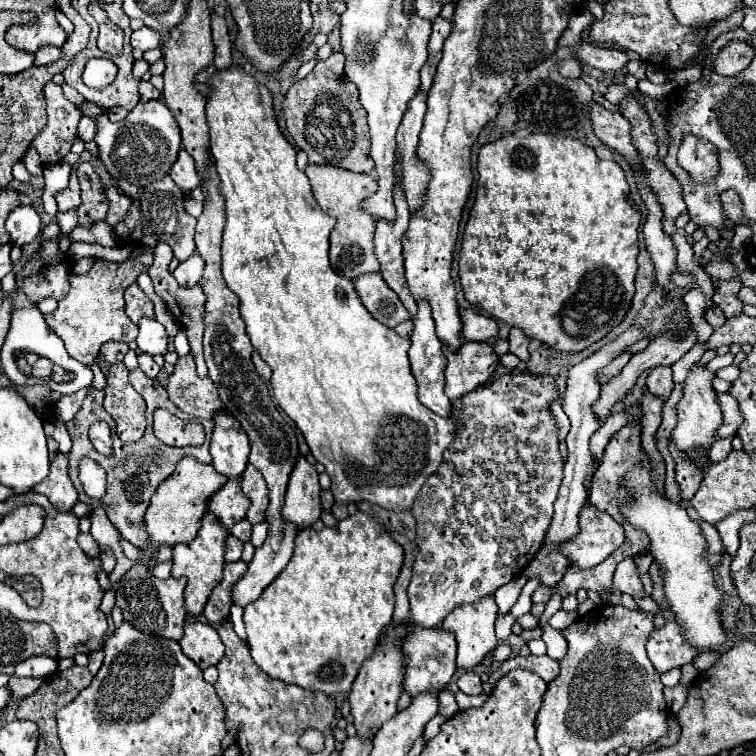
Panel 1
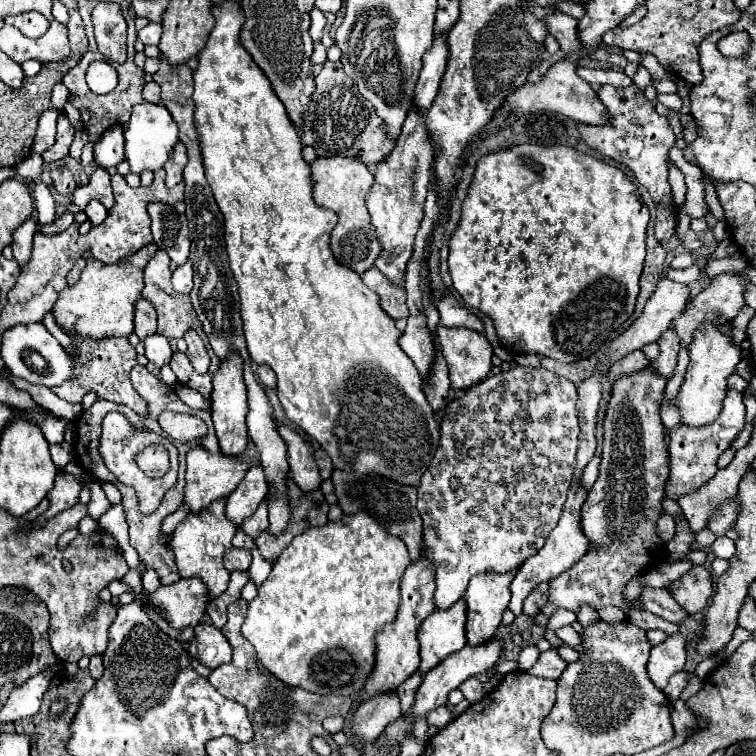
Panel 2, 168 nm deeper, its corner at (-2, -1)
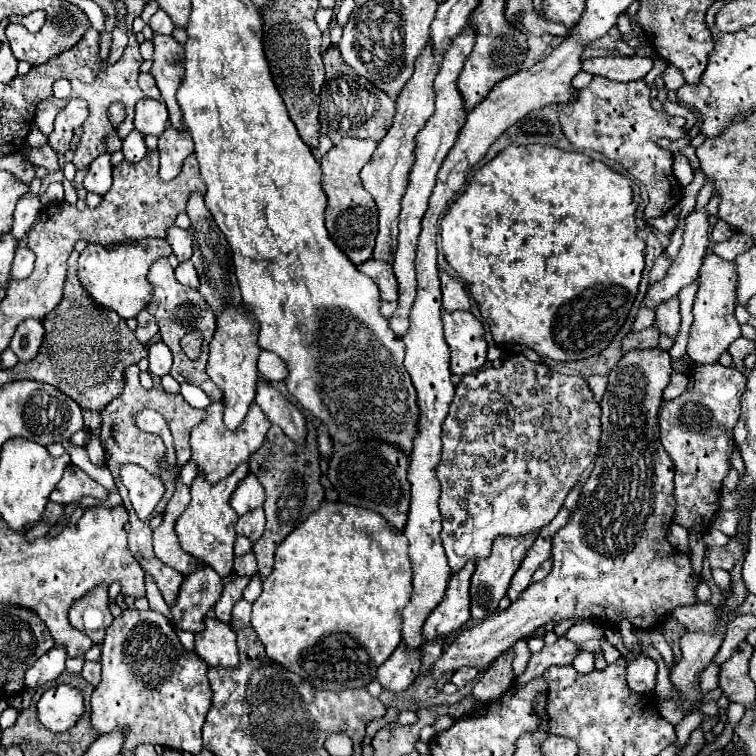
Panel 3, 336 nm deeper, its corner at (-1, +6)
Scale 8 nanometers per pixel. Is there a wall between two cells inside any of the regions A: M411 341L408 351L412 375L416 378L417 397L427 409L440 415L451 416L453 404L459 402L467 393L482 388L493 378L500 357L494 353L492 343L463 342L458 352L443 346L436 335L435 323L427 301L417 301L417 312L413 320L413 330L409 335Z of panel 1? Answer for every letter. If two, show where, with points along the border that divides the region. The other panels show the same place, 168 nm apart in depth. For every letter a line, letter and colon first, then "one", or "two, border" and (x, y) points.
A: two, border (443, 346), (442, 351), (446, 359), (443, 370), (444, 392), (453, 403)

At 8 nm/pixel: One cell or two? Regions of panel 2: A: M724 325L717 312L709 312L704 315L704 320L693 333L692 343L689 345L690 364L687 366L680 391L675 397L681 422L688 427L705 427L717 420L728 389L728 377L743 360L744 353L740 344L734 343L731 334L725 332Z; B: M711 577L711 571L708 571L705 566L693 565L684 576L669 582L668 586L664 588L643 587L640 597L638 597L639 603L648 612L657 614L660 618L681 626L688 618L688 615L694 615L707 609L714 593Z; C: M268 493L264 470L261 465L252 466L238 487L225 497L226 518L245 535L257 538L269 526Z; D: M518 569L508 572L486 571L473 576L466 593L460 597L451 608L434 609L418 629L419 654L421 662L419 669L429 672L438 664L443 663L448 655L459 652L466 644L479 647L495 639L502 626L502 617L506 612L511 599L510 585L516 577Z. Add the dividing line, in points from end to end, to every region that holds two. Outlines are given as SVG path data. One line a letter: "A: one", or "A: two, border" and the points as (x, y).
A: one
B: two, border (665, 587), (676, 601), (689, 614)
C: two, border (267, 499), (265, 498), (239, 527)
D: two, border (463, 596), (466, 607), (464, 631), (467, 643)

